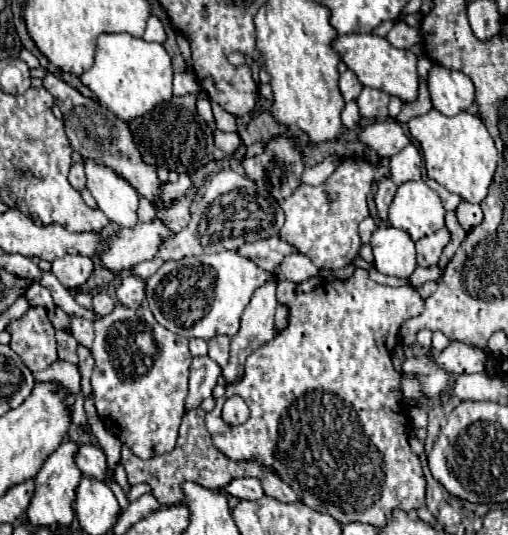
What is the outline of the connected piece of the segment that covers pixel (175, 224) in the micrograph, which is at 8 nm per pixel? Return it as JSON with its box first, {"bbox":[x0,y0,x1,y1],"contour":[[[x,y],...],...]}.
{"bbox":[42,74,198,232],"contour":[[[46,74],[42,82],[44,82],[44,88],[54,96],[56,106],[62,110],[66,136],[70,140],[72,150],[76,150],[84,160],[98,160],[98,164],[106,164],[108,168],[114,168],[114,172],[118,172],[118,176],[122,176],[142,198],[150,200],[150,204],[156,210],[156,218],[162,220],[166,224],[166,228],[170,228],[172,232],[180,232],[190,220],[190,204],[196,198],[198,188],[194,188],[194,186],[188,188],[180,200],[164,202],[158,196],[162,182],[156,174],[156,168],[152,164],[142,162],[138,146],[134,144],[134,138],[130,136],[130,126],[124,120],[114,116],[108,108],[98,104],[96,100],[82,96],[76,88],[72,88],[64,80],[56,78],[54,74]]]}

